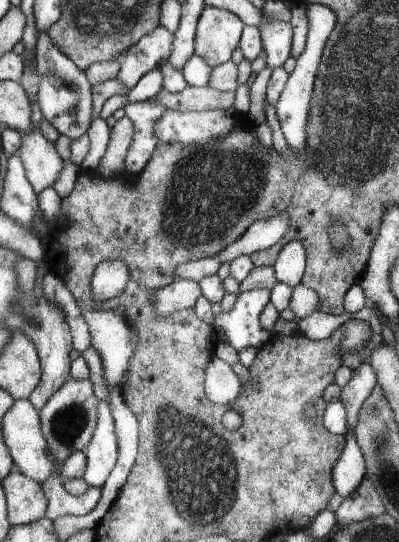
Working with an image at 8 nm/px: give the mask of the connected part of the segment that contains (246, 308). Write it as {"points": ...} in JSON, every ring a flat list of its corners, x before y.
{"points":[[251,288,237,293,227,311,215,315,212,325,222,330,224,340,238,352,241,348,258,350,273,334,259,325,259,314,270,302,270,291]]}

